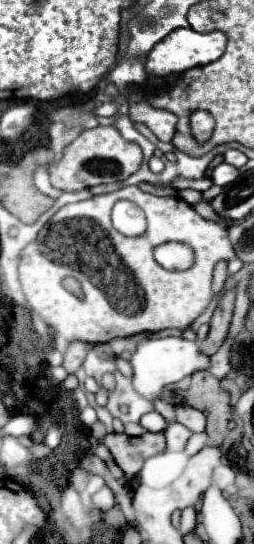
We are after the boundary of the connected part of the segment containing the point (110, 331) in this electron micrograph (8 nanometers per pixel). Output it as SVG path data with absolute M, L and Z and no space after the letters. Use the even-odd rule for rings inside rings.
M133 185L133 187L123 187L123 189L119 189L119 191L113 191L113 193L95 195L95 197L91 197L91 199L87 199L87 201L71 203L71 205L65 205L63 209L59 209L59 211L43 225L43 229L41 229L39 235L37 235L37 239L35 239L33 243L29 243L29 245L21 251L21 257L19 257L19 281L21 281L23 293L25 293L27 301L29 301L29 307L31 307L31 309L47 323L47 327L53 331L55 349L61 351L61 353L65 353L65 349L67 349L69 343L73 343L73 341L107 343L107 341L111 341L111 339L115 339L115 337L131 337L131 335L137 335L137 333L155 333L155 331L163 331L163 329L187 329L187 327L207 309L207 305L209 305L209 301L211 301L211 279L213 279L213 269L215 269L215 265L217 265L219 261L229 263L233 257L235 257L235 251L233 251L233 247L231 247L229 239L227 239L227 229L225 229L223 225L219 225L217 221L211 221L211 219L203 219L203 217L201 217L187 201L183 201L181 197L157 197L157 195L145 193L145 191L141 191L139 187ZM121 199L133 201L135 205L141 207L141 211L145 213L147 223L149 223L149 233L145 233L145 235L141 235L141 237L125 237L125 235L121 235L119 231L113 229L113 225L111 225L111 209L113 209L113 205L115 205L117 201L121 201ZM169 241L179 241L179 243L185 243L185 245L189 245L189 247L193 249L195 261L193 261L193 265L191 265L189 269L185 269L185 271L169 271L169 269L163 269L163 267L155 261L153 249L155 249L157 245L161 245L161 243L169 243ZM65 277L73 277L73 279L81 285L79 295L71 293L71 291L63 285Z

